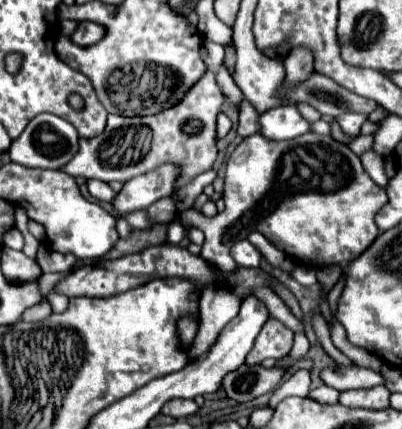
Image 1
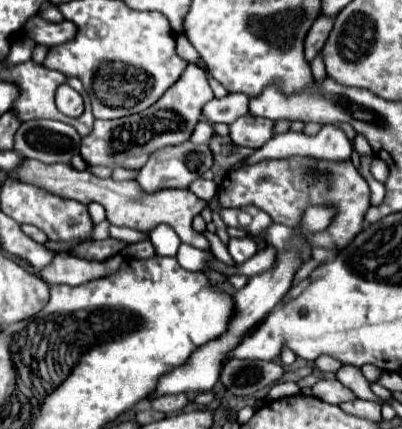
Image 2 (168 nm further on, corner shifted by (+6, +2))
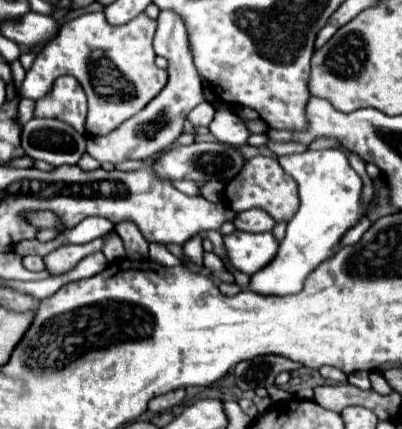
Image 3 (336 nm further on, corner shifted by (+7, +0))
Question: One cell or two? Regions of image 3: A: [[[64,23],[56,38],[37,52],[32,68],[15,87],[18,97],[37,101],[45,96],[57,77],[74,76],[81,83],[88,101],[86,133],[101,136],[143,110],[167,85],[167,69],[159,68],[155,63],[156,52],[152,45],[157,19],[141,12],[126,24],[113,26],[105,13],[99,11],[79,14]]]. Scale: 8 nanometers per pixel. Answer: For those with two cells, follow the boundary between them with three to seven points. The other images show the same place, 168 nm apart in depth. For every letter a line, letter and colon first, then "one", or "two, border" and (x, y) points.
A: one

